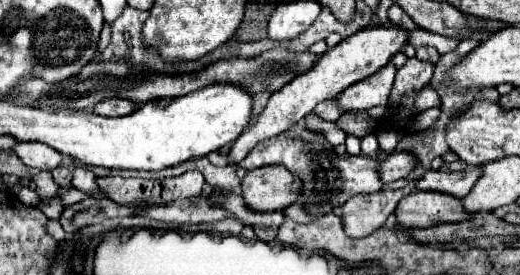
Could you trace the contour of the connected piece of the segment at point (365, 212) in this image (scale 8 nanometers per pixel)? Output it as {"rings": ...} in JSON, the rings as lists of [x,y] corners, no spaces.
{"rings":[[[415,181],[403,189],[395,191],[377,191],[373,195],[355,195],[343,205],[343,229],[349,237],[369,235],[375,229],[383,227],[387,217],[395,211],[399,199],[413,191]]]}

